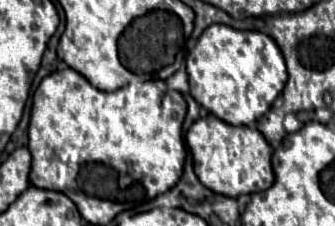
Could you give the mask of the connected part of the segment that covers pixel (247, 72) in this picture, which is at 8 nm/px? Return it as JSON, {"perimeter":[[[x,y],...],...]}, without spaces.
{"perimeter":[[[213,24],[201,34],[187,56],[187,74],[191,96],[211,114],[233,126],[255,124],[271,108],[287,80],[281,50],[269,36],[223,24]]]}

